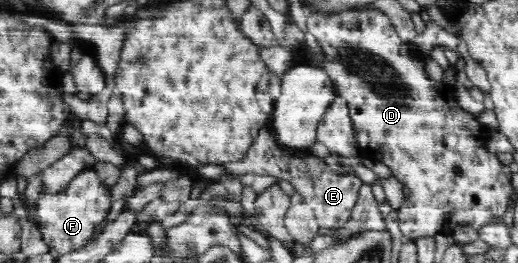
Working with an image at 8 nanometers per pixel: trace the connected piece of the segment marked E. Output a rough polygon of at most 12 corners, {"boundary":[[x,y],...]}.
{"boundary":[[271,121],[224,173],[288,180],[319,226],[350,224],[363,183],[309,150],[280,143]]}

